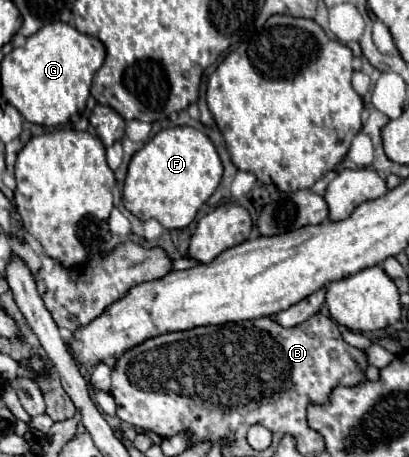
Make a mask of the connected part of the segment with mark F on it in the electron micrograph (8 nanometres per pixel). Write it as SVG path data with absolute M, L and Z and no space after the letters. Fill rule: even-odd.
M191 126L165 128L133 154L123 185L123 206L139 220L155 218L167 230L187 228L219 186L221 174L221 160L207 134Z

